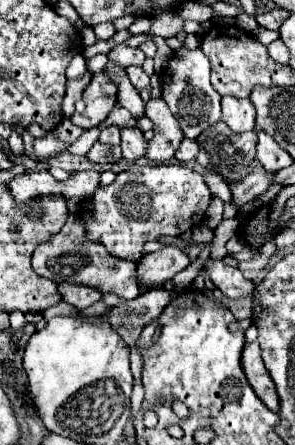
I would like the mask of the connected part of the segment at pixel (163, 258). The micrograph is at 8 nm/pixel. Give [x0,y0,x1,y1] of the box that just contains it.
[136,246,190,288]

